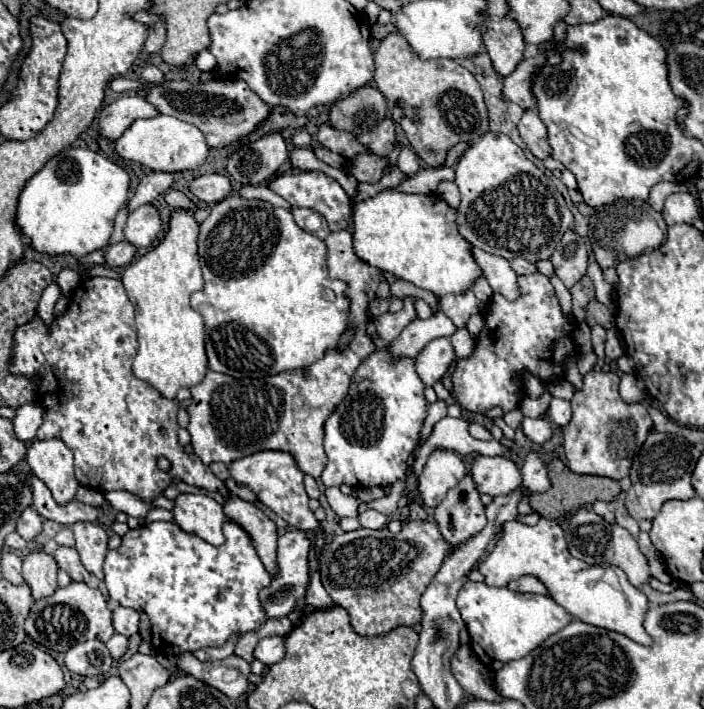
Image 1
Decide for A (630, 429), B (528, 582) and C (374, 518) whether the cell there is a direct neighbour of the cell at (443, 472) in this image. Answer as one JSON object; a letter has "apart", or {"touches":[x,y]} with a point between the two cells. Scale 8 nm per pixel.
{"A":"apart","B":"apart","C":"apart"}

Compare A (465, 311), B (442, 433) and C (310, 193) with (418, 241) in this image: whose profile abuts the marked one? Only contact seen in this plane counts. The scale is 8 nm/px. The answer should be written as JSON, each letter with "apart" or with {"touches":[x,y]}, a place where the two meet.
{"A":{"touches":[456,293]},"B":"apart","C":{"touches":[350,216]}}

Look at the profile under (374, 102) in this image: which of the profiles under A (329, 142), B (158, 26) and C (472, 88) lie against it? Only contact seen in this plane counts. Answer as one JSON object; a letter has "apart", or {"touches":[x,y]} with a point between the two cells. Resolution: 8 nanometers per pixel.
{"A":{"touches":[340,129]},"B":"apart","C":{"touches":[384,97]}}

